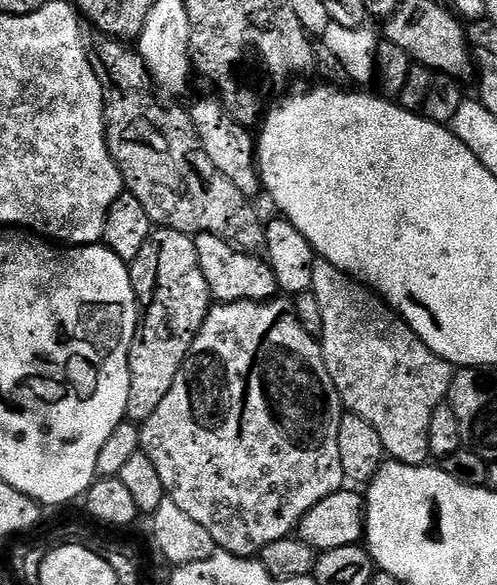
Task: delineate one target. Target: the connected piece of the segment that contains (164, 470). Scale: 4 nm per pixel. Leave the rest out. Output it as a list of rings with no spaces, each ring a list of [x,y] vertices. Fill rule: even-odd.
[[[291,300],[239,301],[229,305],[216,303],[209,309],[202,323],[202,331],[198,331],[178,375],[174,375],[174,384],[170,386],[166,399],[162,399],[154,415],[150,415],[150,419],[140,425],[140,448],[148,456],[150,463],[154,463],[162,478],[166,497],[173,500],[190,519],[194,519],[194,523],[199,523],[206,527],[206,531],[210,531],[210,539],[214,539],[217,550],[252,559],[270,543],[293,536],[310,507],[318,507],[318,503],[322,503],[326,495],[334,495],[345,488],[342,459],[338,455],[338,427],[345,412],[344,404],[340,402],[340,396],[334,387],[334,379],[330,379],[330,371],[326,371],[319,340],[311,337],[306,327],[298,323],[296,306]]]

